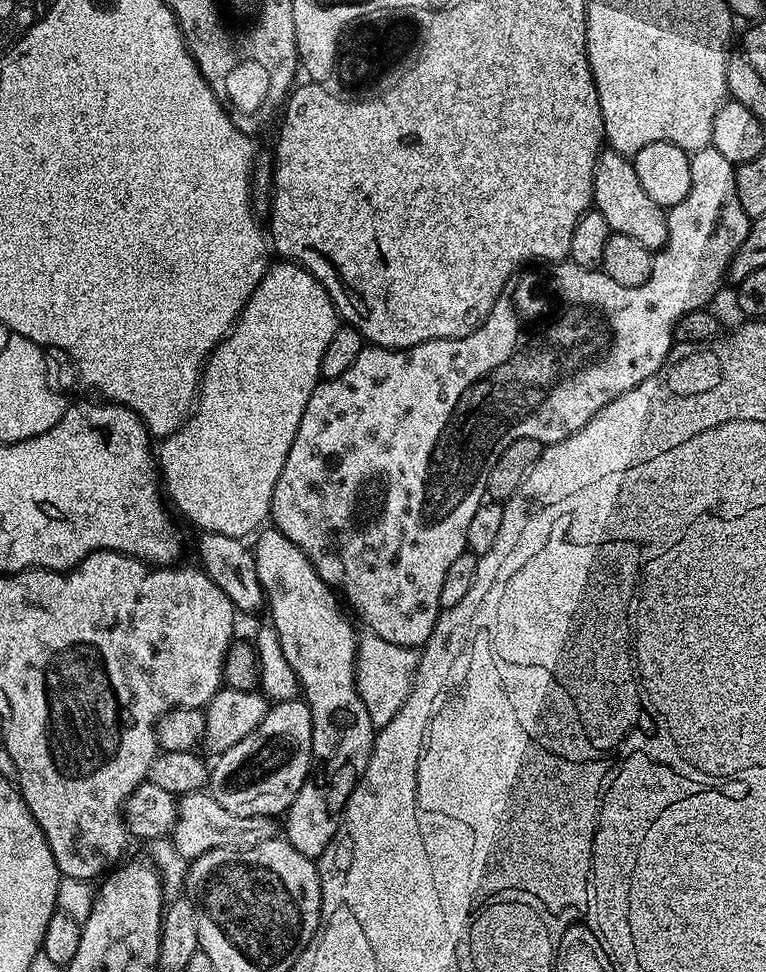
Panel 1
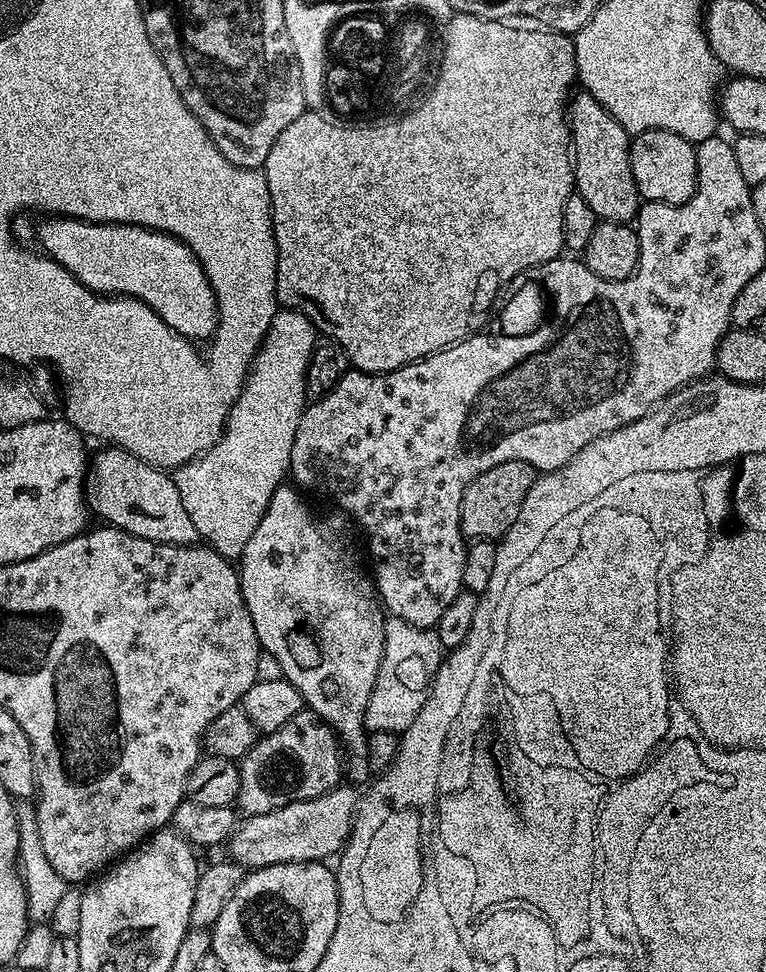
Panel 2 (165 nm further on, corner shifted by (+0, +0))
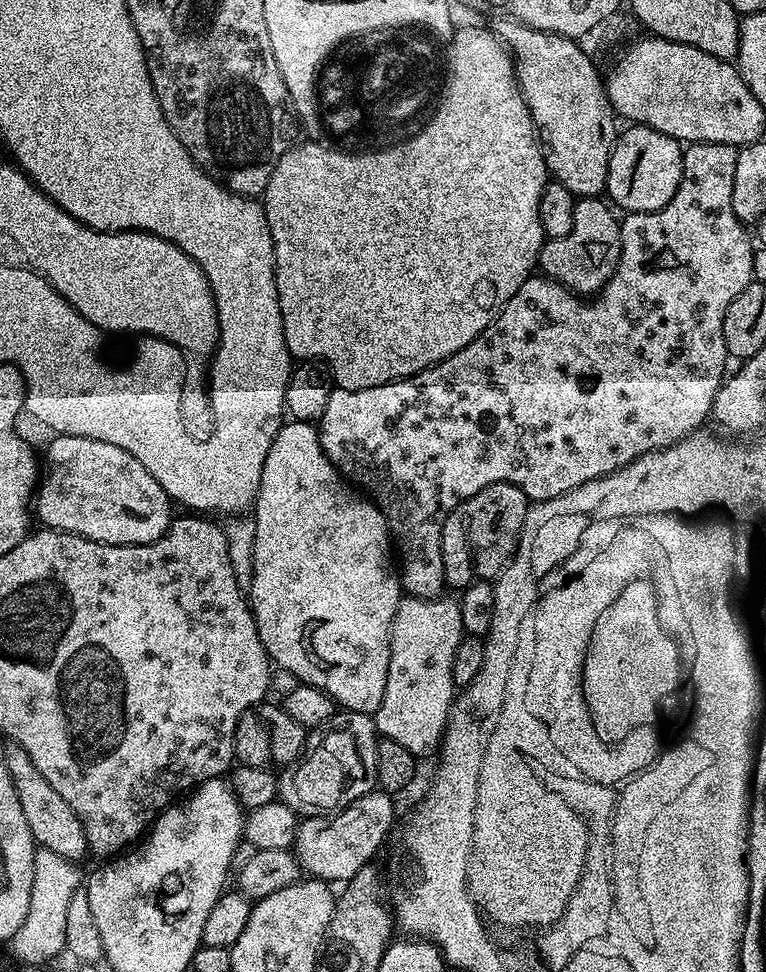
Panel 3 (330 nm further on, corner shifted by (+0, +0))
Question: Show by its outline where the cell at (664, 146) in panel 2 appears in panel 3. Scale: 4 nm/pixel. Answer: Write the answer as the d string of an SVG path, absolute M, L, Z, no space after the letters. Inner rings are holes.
M633 123L626 128L628 129L625 132L623 129L617 135L616 145L610 154L610 170L608 171L608 186L606 189L607 199L617 209L624 208L625 213L662 210L662 206L666 206L670 202L670 198L674 198L674 194L684 177L684 148L679 140L668 137L656 129L648 128L646 125Z

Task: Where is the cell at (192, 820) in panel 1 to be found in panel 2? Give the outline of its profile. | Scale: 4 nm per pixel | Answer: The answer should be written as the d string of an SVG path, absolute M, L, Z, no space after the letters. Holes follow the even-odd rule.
M337 786L323 796L290 802L273 812L248 816L227 841L227 855L245 869L265 868L275 864L301 864L307 860L327 861L343 849L352 832L358 807L358 792Z

